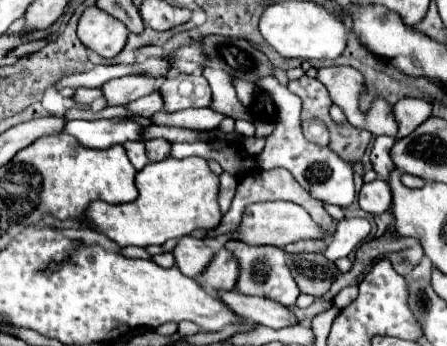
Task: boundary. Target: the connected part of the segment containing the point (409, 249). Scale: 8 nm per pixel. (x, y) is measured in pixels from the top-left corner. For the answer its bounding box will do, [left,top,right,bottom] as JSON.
[323,226,423,300]

